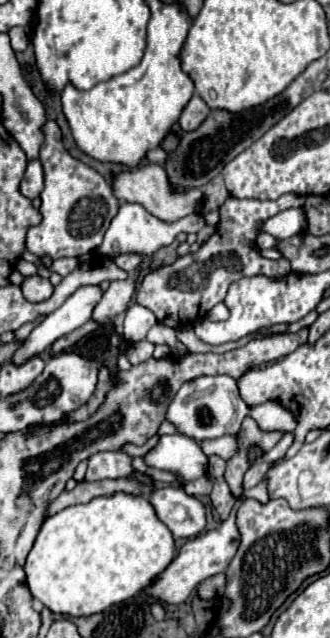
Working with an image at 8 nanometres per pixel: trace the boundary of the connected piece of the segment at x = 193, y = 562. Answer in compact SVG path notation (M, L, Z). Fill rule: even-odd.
M244 500L237 501L237 505L233 508L231 517L225 519L225 521L221 523L221 527L217 527L217 529L213 529L213 531L205 531L205 533L201 533L201 535L197 535L197 537L185 541L185 545L181 547L179 555L177 555L177 557L171 561L171 565L169 565L169 567L167 567L167 569L165 569L155 581L153 581L153 585L151 585L145 593L151 595L151 597L155 597L155 599L161 601L161 603L183 603L183 601L195 591L195 587L197 587L199 583L203 583L205 579L209 579L209 577L213 577L213 575L223 573L223 571L227 569L229 561L233 559L233 555L237 553L237 547L239 547L239 539L241 539L241 535L239 535L239 529L237 529L237 525L235 525L235 515L233 515L233 513L236 512L243 501Z

